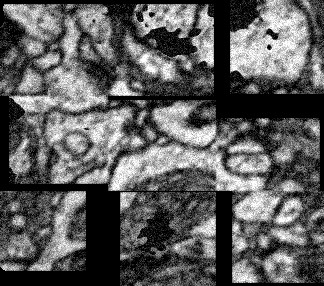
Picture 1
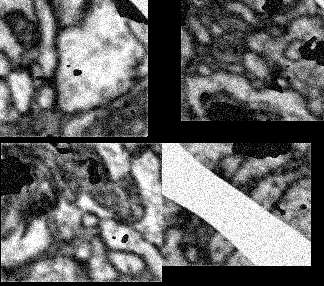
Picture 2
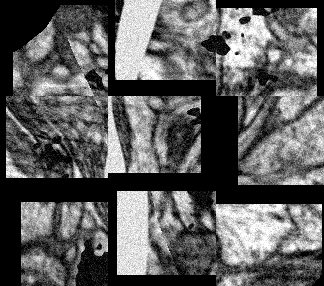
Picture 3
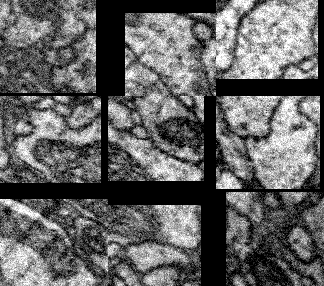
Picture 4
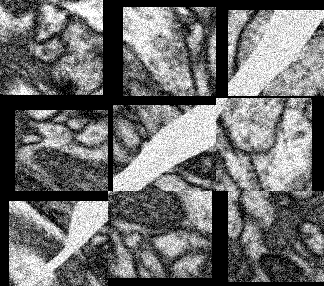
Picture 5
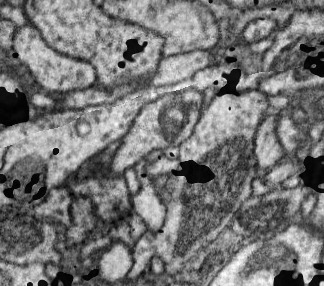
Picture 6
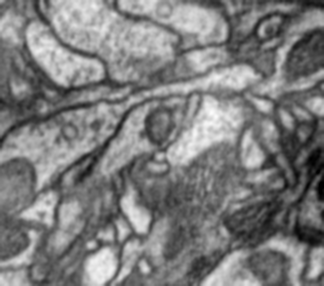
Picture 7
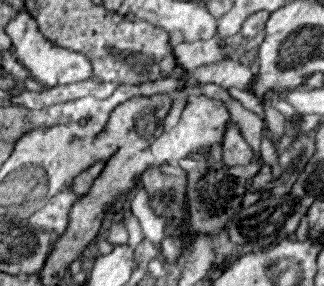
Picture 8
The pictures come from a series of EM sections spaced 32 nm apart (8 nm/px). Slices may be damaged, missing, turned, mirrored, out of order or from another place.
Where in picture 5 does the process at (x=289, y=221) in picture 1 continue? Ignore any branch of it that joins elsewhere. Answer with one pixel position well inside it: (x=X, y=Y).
(x=188, y=269)

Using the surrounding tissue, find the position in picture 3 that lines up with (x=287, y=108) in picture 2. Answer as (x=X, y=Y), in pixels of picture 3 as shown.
(x=149, y=75)

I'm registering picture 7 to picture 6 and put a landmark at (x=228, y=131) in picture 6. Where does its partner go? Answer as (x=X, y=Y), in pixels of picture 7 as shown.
(x=215, y=135)

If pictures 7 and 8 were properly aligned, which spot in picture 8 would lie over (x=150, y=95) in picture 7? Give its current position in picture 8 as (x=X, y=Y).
(x=137, y=91)

